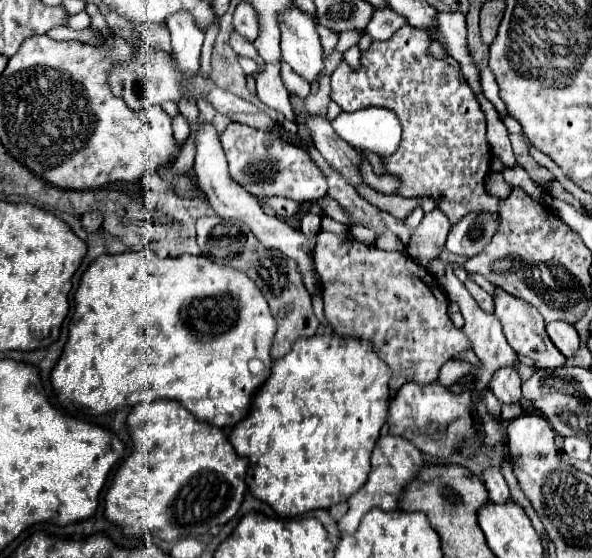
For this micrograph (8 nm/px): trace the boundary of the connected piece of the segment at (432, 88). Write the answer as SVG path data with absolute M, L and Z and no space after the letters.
M402 26L394 32L392 38L372 42L370 50L360 58L360 70L350 70L346 62L342 62L332 74L332 100L342 106L346 112L356 112L370 106L380 106L392 110L402 124L402 142L400 148L384 160L386 172L394 174L402 180L400 196L416 198L430 196L436 200L436 206L448 214L450 224L456 224L462 214L472 210L488 210L498 214L498 198L486 194L484 178L490 170L490 148L486 142L486 116L480 110L472 88L468 86L460 64L452 58L440 60L428 54L430 36L424 30L416 30L414 26Z

